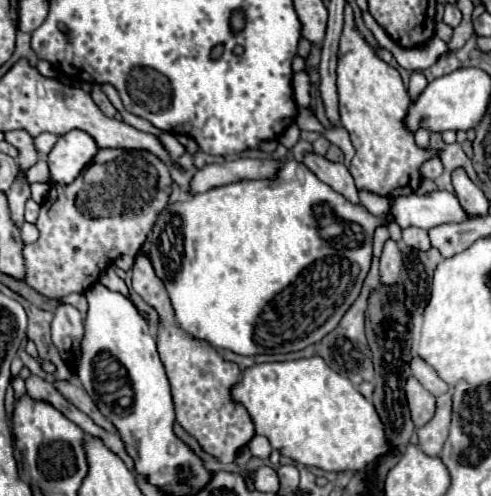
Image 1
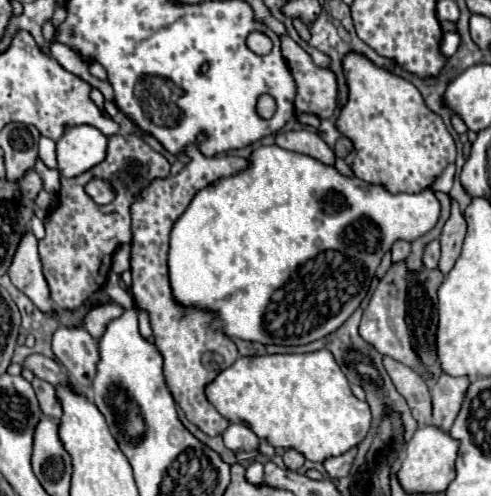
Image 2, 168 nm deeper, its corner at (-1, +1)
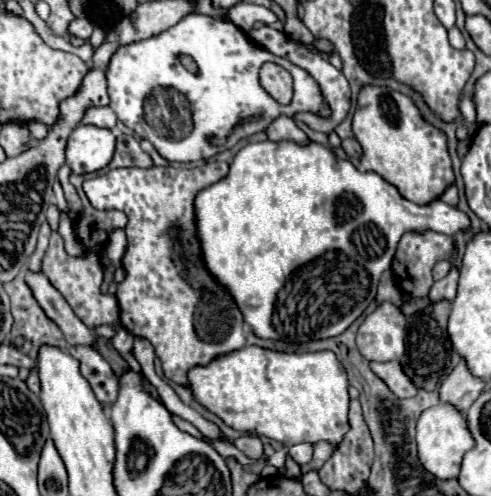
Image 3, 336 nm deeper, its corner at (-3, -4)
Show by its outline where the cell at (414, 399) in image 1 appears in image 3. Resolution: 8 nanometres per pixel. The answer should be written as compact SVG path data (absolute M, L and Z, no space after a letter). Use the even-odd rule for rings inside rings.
M396 360L392 362L370 362L370 370L394 392L398 398L412 398L416 396L418 388L404 376L400 364Z

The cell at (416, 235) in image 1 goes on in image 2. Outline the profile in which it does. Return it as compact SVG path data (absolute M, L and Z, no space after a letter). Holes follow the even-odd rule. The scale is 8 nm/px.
M430 241L424 249L422 263L424 263L424 267L434 269L434 267L438 267L438 259L440 259L440 245L438 245L438 241Z

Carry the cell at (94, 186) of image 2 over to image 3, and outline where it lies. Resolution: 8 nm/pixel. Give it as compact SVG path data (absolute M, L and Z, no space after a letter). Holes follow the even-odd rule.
M212 160L204 166L196 166L196 168L172 168L172 166L150 166L150 168L114 168L110 172L106 172L104 176L96 176L96 178L88 178L84 180L84 192L88 196L88 200L92 202L94 208L98 210L122 210L126 212L128 216L128 224L126 224L126 238L128 238L128 244L126 244L126 252L122 256L122 268L126 272L124 280L118 284L118 290L116 290L116 300L118 300L118 306L120 306L120 324L134 336L138 338L146 338L152 342L154 350L156 350L156 356L160 358L162 362L162 370L164 370L164 376L178 382L178 384L188 384L186 382L186 372L188 368L196 366L196 364L208 364L210 360L214 360L216 356L220 354L226 354L226 352L232 352L232 350L238 350L246 344L246 336L244 336L244 318L242 318L242 312L238 310L232 294L226 290L226 286L222 286L208 270L206 270L206 264L204 264L204 258L202 258L202 248L200 248L200 238L198 238L198 226L196 226L196 212L194 212L194 198L200 190L208 188L210 184L218 182L220 178L224 178L228 174L228 164L226 162L218 162L218 160Z

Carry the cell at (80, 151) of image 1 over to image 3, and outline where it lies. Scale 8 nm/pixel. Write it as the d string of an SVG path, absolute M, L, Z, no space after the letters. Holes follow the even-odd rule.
M80 124L72 130L66 148L66 164L70 164L74 174L96 172L112 160L114 154L114 132L108 128Z

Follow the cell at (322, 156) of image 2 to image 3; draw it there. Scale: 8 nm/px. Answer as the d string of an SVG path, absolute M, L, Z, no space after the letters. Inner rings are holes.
M278 116L268 128L266 134L270 140L278 142L278 140L296 140L298 144L306 144L308 138L306 134L294 124L294 120L290 116Z

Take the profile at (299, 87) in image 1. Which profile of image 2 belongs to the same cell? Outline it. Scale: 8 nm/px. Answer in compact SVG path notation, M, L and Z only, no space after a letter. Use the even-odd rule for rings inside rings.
M282 37L282 55L296 81L296 113L312 113L326 119L336 109L338 85L330 69L320 69L312 63L310 55L300 49L290 37Z

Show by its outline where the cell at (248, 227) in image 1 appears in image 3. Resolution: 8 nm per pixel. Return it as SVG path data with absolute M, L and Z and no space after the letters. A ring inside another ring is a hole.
M264 140L264 142L246 144L230 162L230 172L222 180L204 188L196 196L196 222L198 222L200 246L204 248L204 262L208 264L208 272L212 272L212 276L216 276L216 280L220 280L220 284L228 284L228 290L232 292L232 296L236 296L236 304L240 304L240 310L244 314L246 324L250 324L252 330L260 338L286 340L292 344L320 340L320 338L332 338L332 336L342 334L368 308L368 304L374 302L378 280L380 280L382 272L390 268L394 252L396 252L396 244L404 232L408 232L408 230L414 230L414 232L434 230L440 234L454 236L456 232L470 230L470 218L464 212L460 212L458 208L448 206L442 200L434 200L428 206L412 204L412 202L404 200L398 194L398 190L394 186L390 186L388 182L384 182L378 174L374 174L374 172L364 174L364 172L356 170L350 160L338 158L332 152L332 148L318 144L318 142L308 142L302 146L294 140L280 140L280 142Z

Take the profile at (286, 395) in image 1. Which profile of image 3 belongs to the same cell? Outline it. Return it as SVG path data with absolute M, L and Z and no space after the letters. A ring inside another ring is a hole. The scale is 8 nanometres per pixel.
M260 346L216 356L204 366L188 370L188 388L196 402L238 430L238 414L246 410L252 430L284 446L328 440L338 444L348 432L348 380L334 352L288 354Z

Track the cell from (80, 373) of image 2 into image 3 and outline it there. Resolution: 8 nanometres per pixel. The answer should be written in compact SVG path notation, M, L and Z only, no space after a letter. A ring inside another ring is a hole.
M72 346L68 348L68 352L76 356L76 360L80 362L82 376L92 384L92 390L98 402L102 404L102 408L110 410L120 390L118 376L112 372L110 364L94 348L88 348L88 346Z

